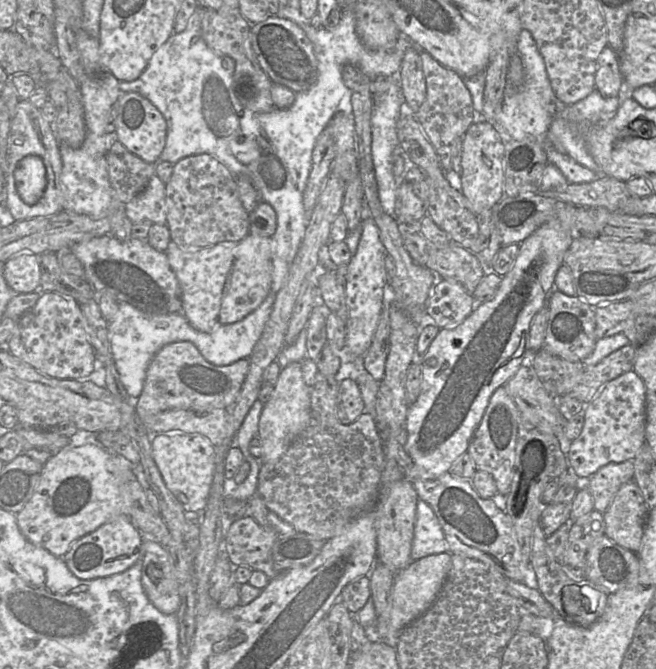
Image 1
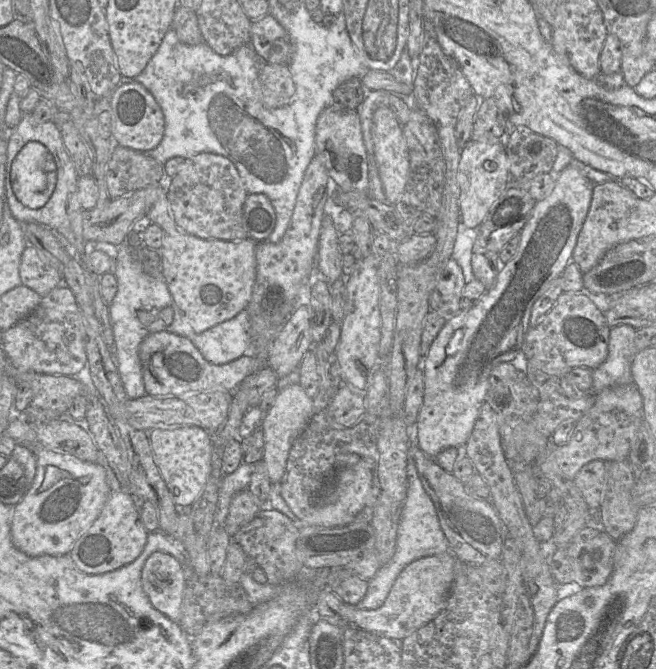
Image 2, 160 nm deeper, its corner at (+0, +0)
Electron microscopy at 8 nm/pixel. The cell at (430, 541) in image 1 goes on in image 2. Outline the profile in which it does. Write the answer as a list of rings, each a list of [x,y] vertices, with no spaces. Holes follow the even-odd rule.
[[[411,457],[407,461],[407,480],[407,494],[399,514],[394,555],[386,565],[380,566],[376,575],[369,580],[367,592],[360,602],[360,607],[363,609],[375,610],[382,606],[395,580],[411,562],[423,557],[450,552],[449,543],[441,529],[434,503],[425,491]]]

